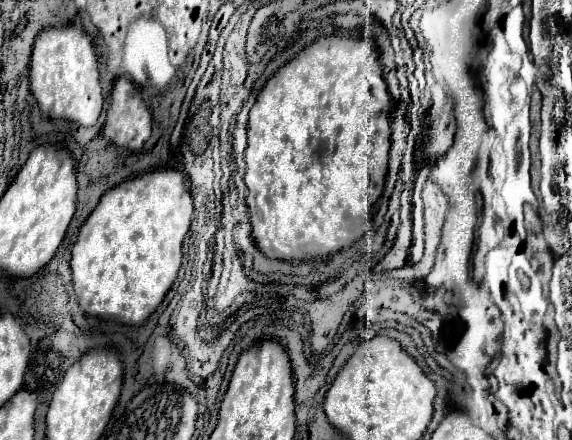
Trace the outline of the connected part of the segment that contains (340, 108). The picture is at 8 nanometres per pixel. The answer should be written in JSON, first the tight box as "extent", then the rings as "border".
{"extent":[244,36,390,260],"border":[[[320,36],[266,82],[248,116],[244,182],[250,190],[246,202],[252,236],[268,258],[304,260],[328,256],[350,246],[368,230],[368,224],[360,222],[370,220],[388,172],[390,108],[380,54],[362,38]]]}

